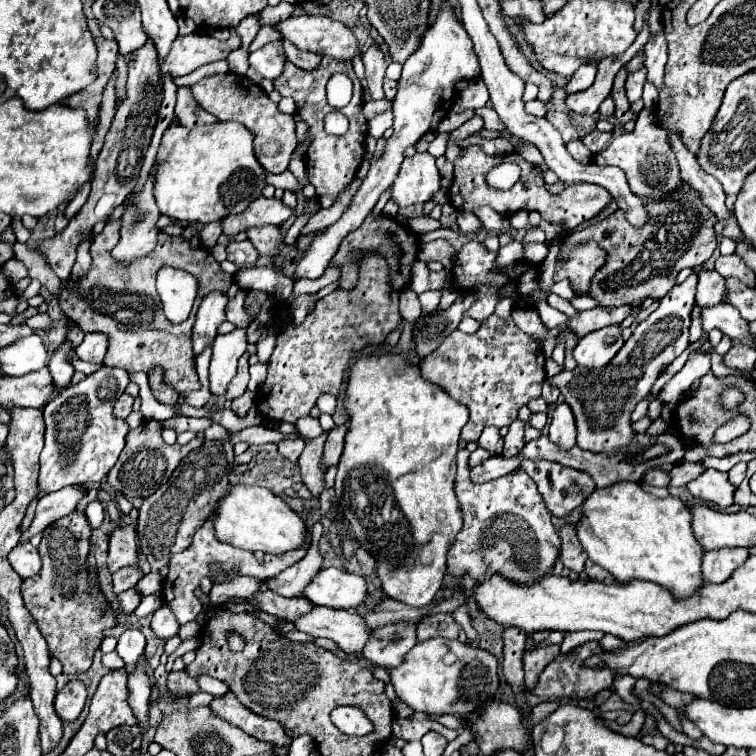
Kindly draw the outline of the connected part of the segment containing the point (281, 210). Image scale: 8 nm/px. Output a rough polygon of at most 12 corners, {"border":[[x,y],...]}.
{"border":[[258,197],[246,211],[228,215],[228,237],[266,223],[282,225],[294,211],[282,199]]}

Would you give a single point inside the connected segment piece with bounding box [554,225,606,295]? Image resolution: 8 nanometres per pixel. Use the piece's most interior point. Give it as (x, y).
(579, 265)

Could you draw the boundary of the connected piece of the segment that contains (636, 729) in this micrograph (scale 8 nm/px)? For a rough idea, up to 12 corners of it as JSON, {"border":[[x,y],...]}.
{"border":[[640,709],[632,715],[632,721],[624,727],[608,721],[614,731],[636,737],[642,729],[644,711]]}

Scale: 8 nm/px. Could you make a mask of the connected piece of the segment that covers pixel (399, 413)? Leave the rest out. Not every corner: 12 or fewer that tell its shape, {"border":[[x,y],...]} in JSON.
{"border":[[404,355],[348,371],[338,505],[382,591],[432,603],[466,405]]}

